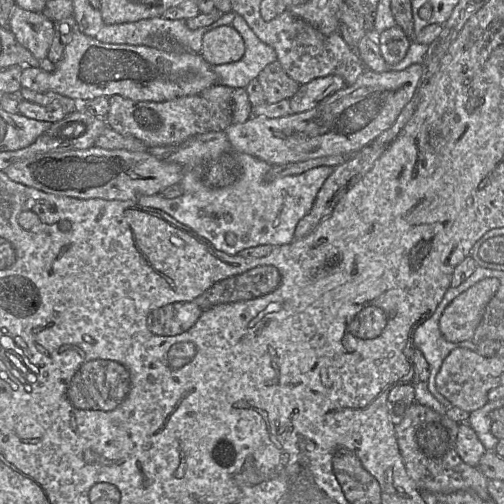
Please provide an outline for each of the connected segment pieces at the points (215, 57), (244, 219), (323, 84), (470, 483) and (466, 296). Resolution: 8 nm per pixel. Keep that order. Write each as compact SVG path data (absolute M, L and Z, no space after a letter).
M231 25L212 29L202 39L201 56L211 66L236 62L244 51L243 39Z
M207 131L178 145L149 147L146 152L159 160L182 166L184 175L178 183L182 195L173 199L160 194L142 196L137 200L138 204L164 211L199 238L228 255L236 255L246 248L259 245L280 247L293 242L298 222L309 213L318 191L334 168L322 165L301 174L265 182L264 177L272 165L241 153L237 154L241 174L233 184L219 189L205 186L201 179L201 165L229 151L231 144L225 131Z
M339 75L316 78L300 85L298 91L290 98L291 114L312 109L324 98L345 86L344 79Z
M413 402L402 421L395 425L398 447L406 472L420 491L449 494L467 491L487 500L489 479L477 468L466 464L458 455L456 439L459 423L445 414Z
M487 277L456 296L439 319L443 337L449 342L471 340L500 283L497 278Z

